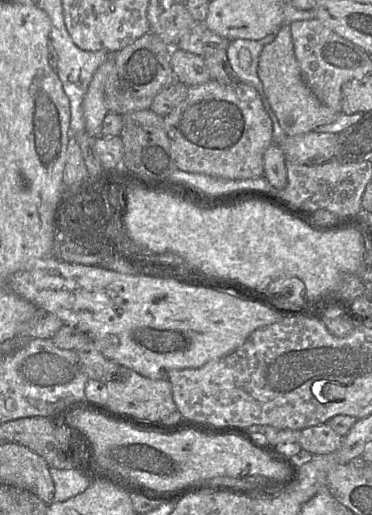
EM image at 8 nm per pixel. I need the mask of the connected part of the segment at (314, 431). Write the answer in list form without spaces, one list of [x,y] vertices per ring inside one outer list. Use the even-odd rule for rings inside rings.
[[[320,424],[301,430],[299,442],[312,455],[324,455],[338,450],[342,438],[328,424]]]

